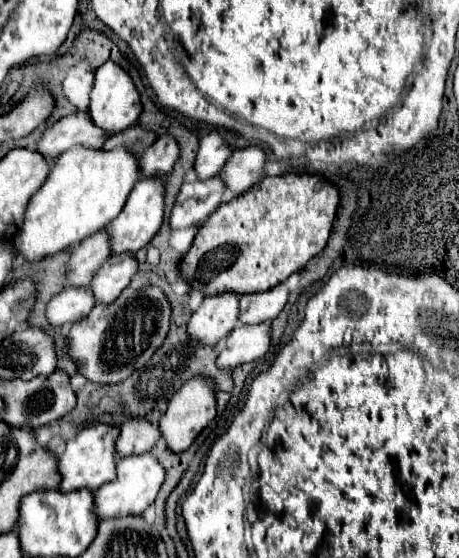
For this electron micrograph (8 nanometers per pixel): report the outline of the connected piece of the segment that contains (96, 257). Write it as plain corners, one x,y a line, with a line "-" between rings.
103,228
73,246
67,264
67,286
89,286
91,278
107,258
111,258
111,242
107,228

